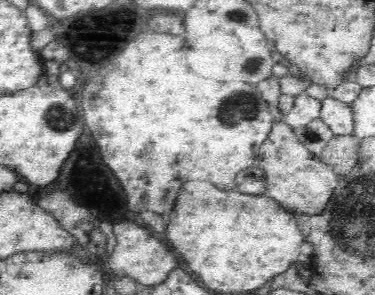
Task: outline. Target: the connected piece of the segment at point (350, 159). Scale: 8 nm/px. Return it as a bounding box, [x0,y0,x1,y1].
[317,135,358,175]

